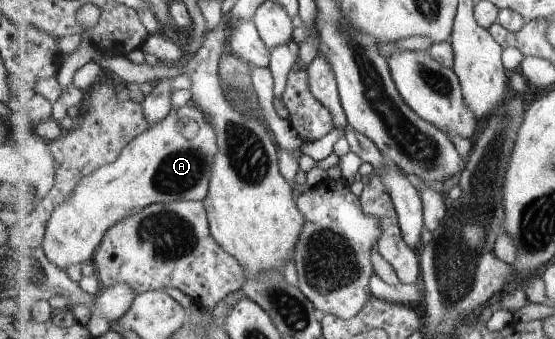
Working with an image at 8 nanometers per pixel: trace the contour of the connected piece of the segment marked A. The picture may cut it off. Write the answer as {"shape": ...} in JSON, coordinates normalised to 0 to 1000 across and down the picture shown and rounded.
{"shape":[[[351,301],[310,322],[295,357],[241,407],[207,478],[153,522],[132,578],[94,631],[77,720],[88,767],[112,794],[164,776],[187,690],[216,649],[279,599],[368,593],[395,448],[389,378]]]}

